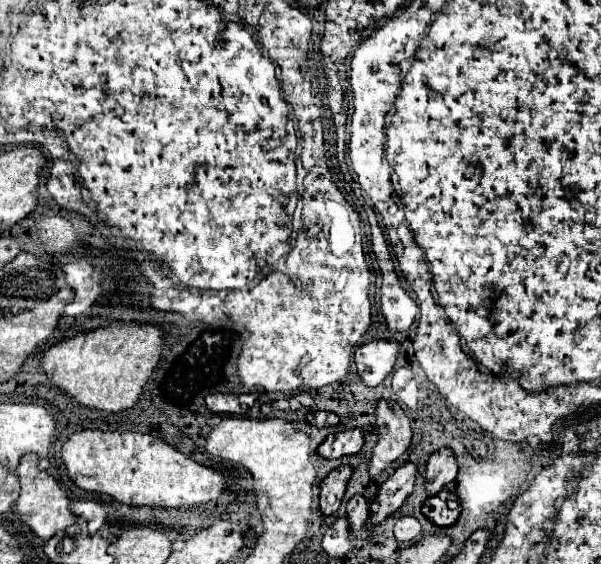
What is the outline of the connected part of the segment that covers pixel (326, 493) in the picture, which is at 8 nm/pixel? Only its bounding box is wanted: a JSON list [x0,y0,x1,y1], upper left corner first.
[320,465,354,515]

